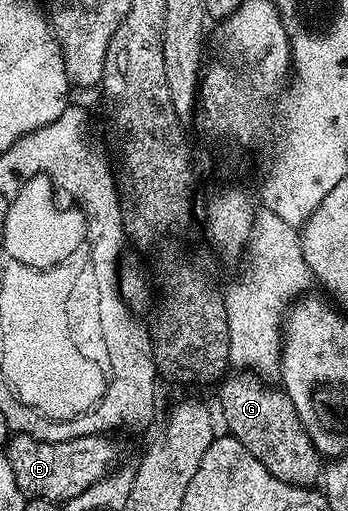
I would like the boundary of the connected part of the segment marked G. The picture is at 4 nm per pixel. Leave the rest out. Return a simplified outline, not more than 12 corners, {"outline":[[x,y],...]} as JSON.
{"outline":[[218,386],[226,432],[269,475],[314,486],[325,465],[282,388]]}

